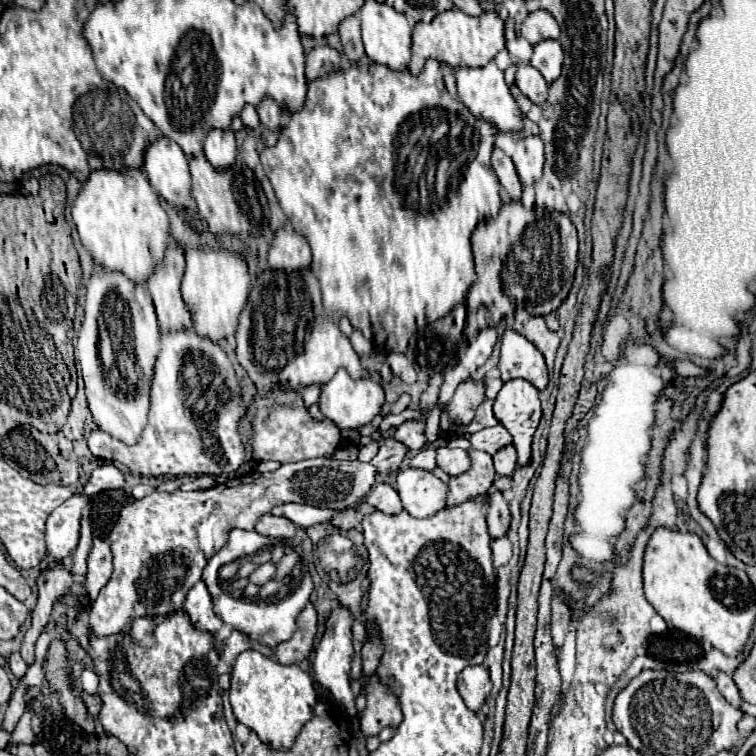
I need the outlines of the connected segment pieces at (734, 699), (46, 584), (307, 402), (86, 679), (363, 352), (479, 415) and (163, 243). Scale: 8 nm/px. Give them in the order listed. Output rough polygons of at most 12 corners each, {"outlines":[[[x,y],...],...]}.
{"outlines":[[[718,672],[716,686],[734,708],[742,698],[732,676]],[[56,562],[40,572],[38,602],[20,654],[34,662],[34,644],[54,610],[70,588],[74,574]],[[318,386],[302,388],[298,394],[310,408],[320,398]],[[90,668],[82,672],[82,690],[98,692],[98,676]],[[354,330],[350,342],[360,358],[372,352],[370,342],[360,330]],[[492,400],[478,406],[474,420],[466,426],[468,434],[496,426]],[[140,170],[92,172],[72,206],[102,270],[142,286],[168,214]]]}

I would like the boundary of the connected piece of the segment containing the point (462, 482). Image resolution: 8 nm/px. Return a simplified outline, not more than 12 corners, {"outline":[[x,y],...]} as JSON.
{"outline":[[470,450],[472,466],[452,476],[450,504],[488,492],[494,480],[492,456]]}

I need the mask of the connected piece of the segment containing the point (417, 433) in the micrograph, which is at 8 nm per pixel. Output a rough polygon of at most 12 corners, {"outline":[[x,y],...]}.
{"outline":[[426,420],[404,422],[394,438],[408,450],[420,450],[426,444]]}

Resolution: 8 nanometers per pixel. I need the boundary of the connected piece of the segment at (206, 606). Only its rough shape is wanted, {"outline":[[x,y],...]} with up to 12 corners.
{"outline":[[206,584],[190,588],[184,610],[196,630],[218,634]]}

